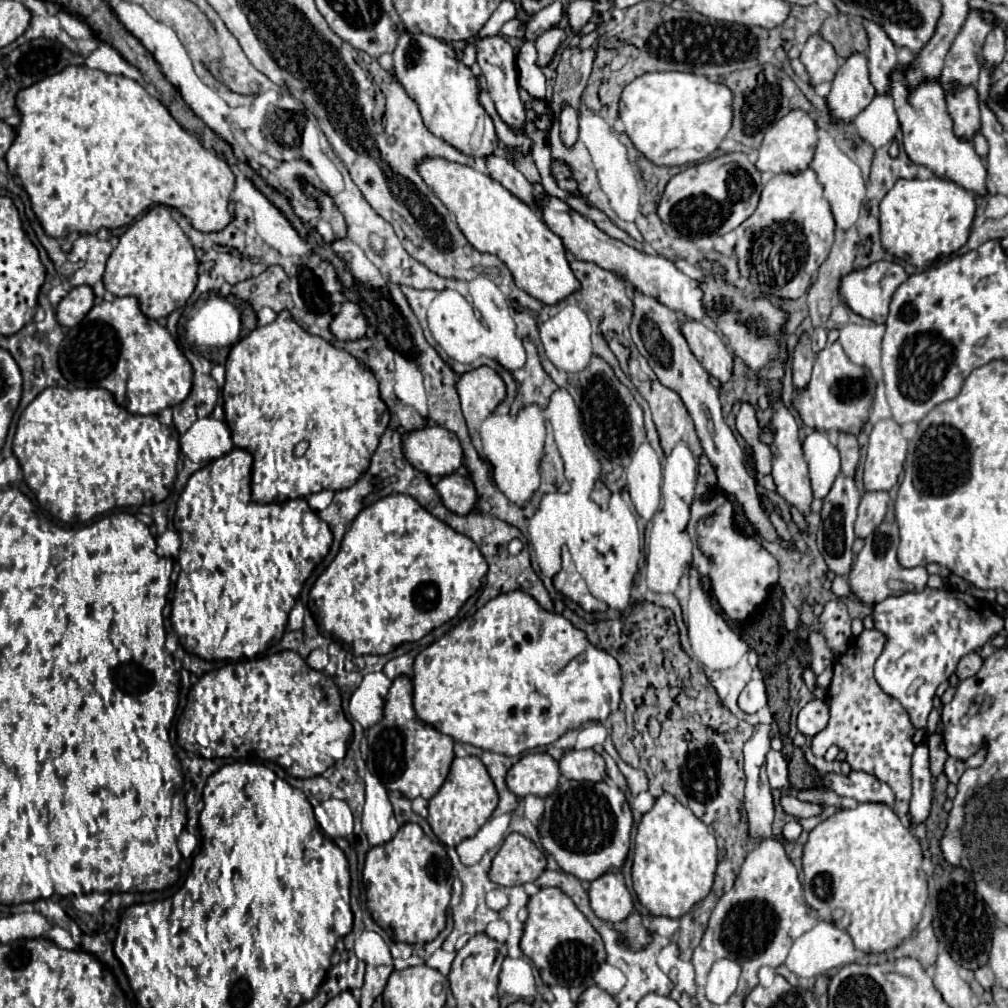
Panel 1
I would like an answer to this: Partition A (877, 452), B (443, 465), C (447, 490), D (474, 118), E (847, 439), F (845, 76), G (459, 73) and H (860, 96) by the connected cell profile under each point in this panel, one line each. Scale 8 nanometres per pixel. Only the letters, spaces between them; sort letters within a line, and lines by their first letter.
A
B
C
D G
E
F H

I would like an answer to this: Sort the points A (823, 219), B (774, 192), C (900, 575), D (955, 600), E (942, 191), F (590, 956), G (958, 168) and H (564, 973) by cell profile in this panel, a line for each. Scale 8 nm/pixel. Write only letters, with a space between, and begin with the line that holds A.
A B
C
D
E
F H
G

